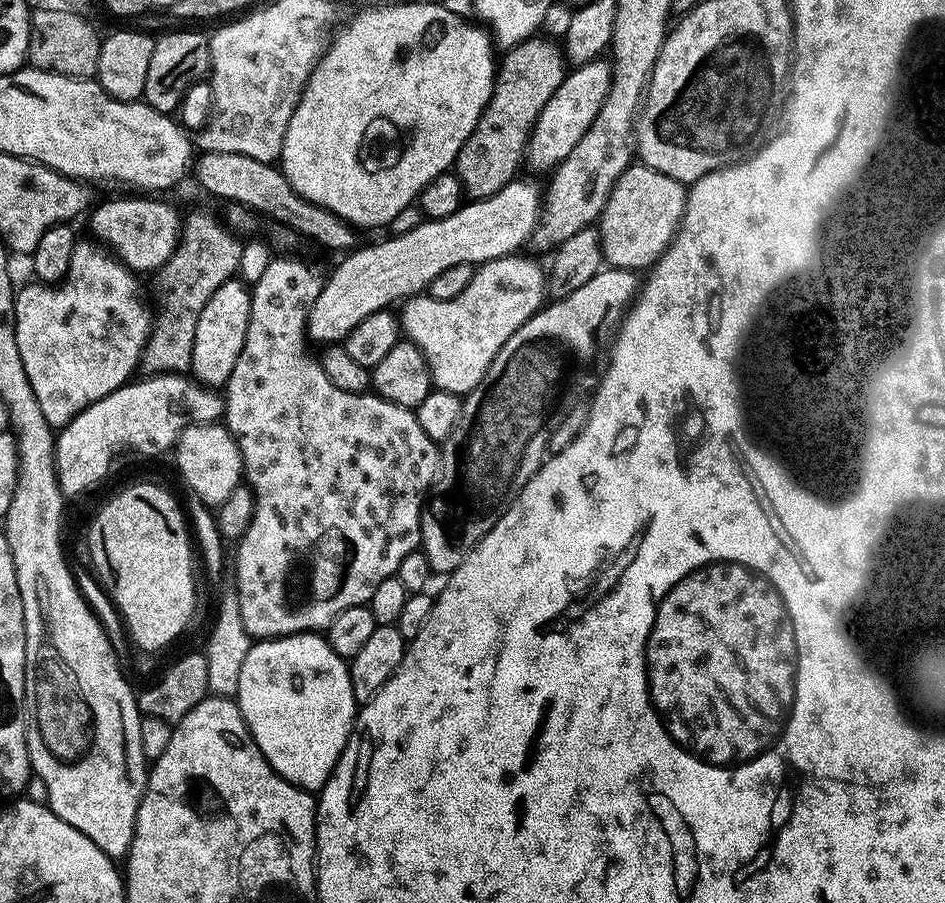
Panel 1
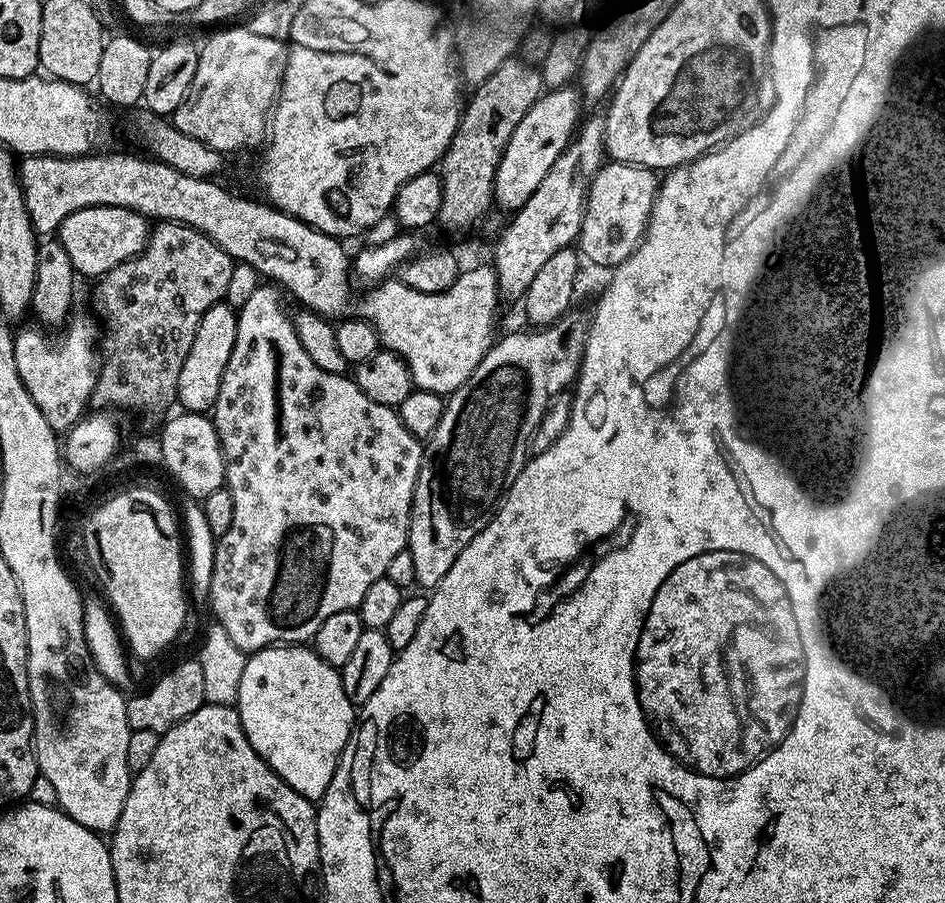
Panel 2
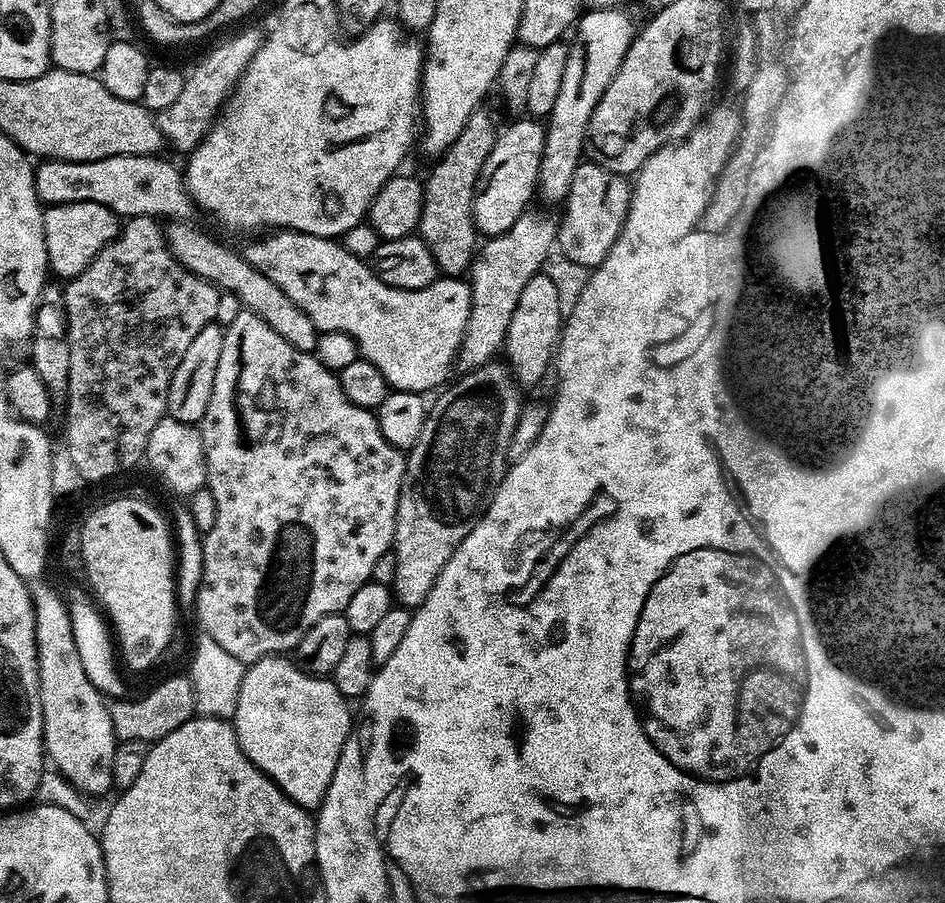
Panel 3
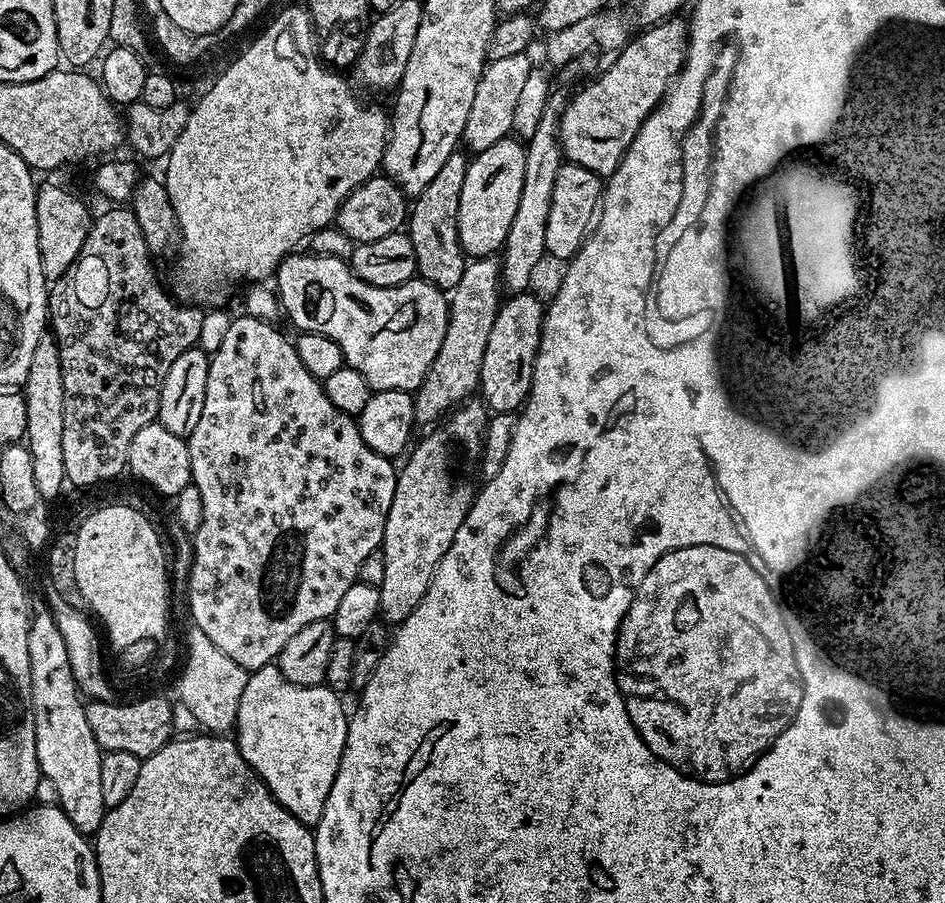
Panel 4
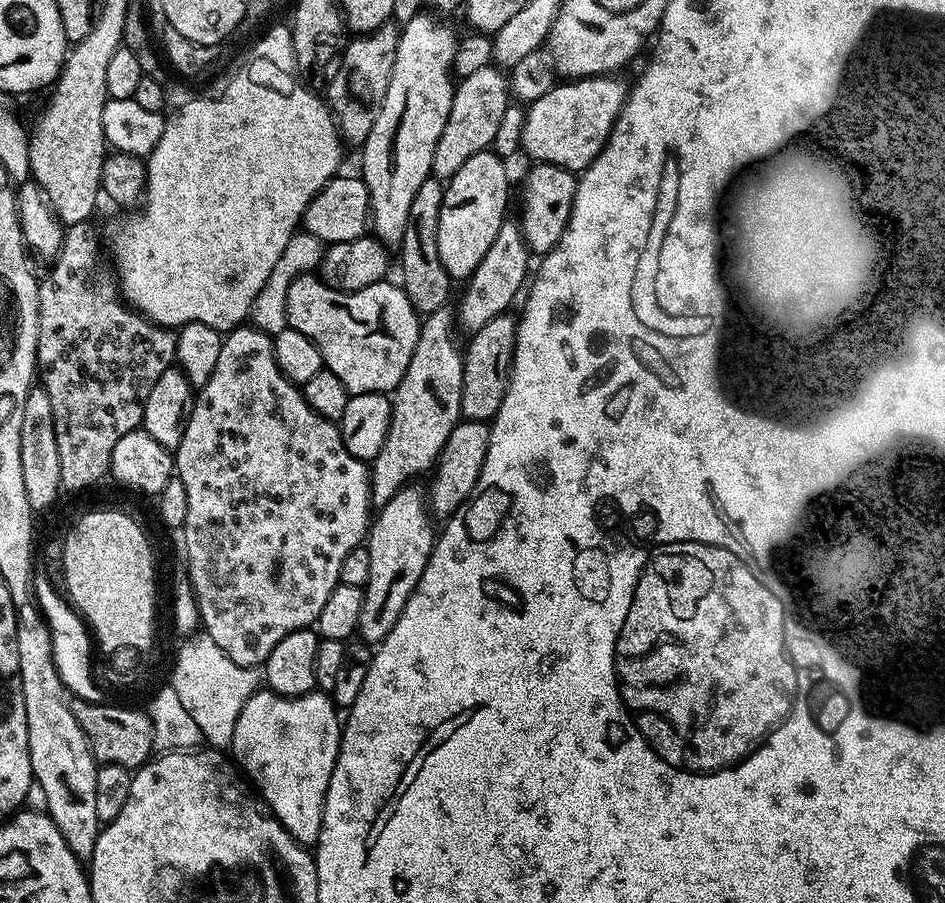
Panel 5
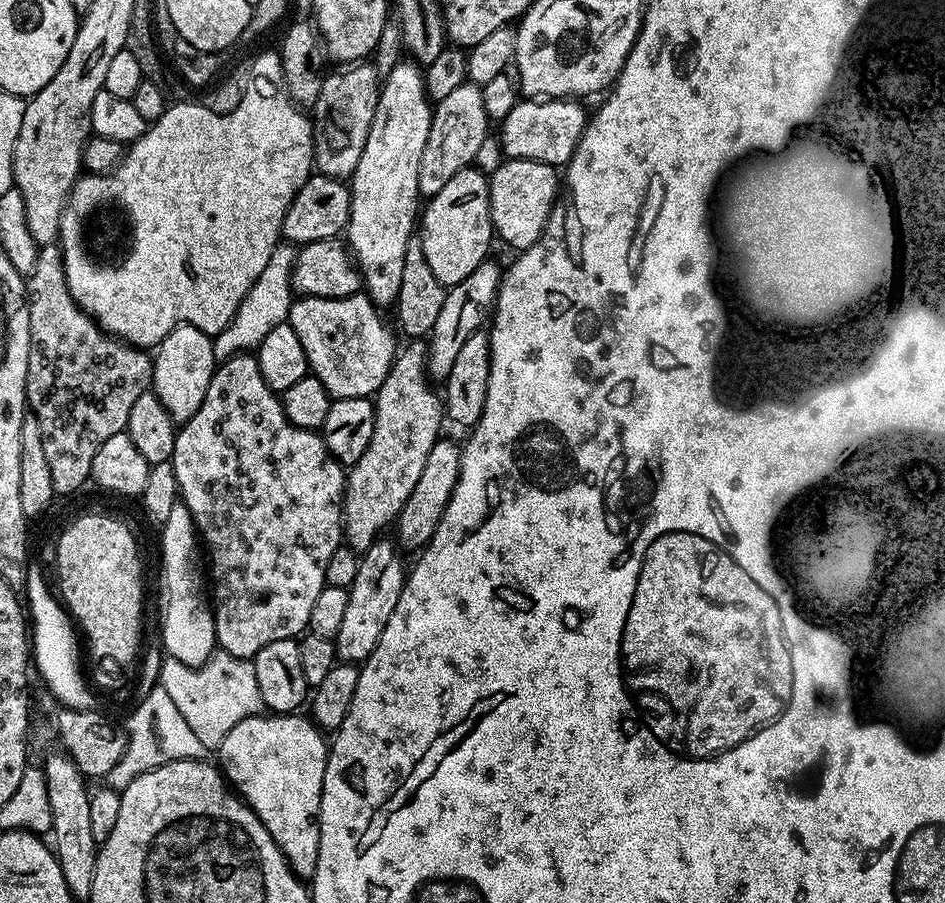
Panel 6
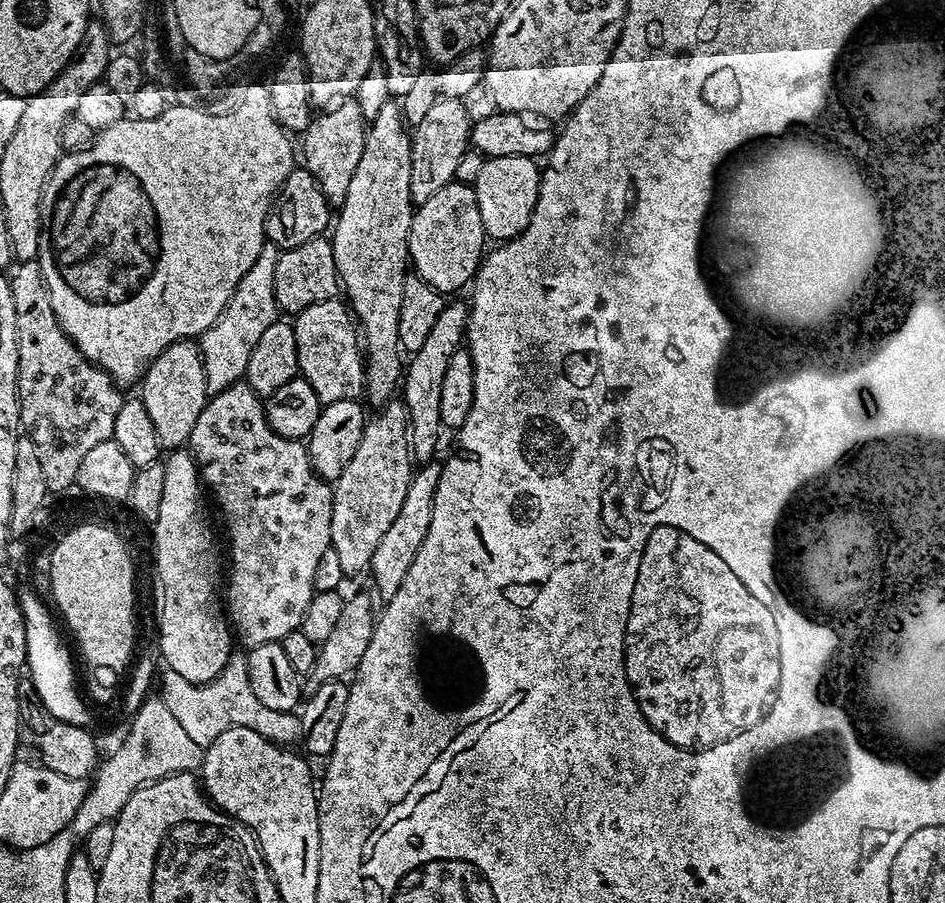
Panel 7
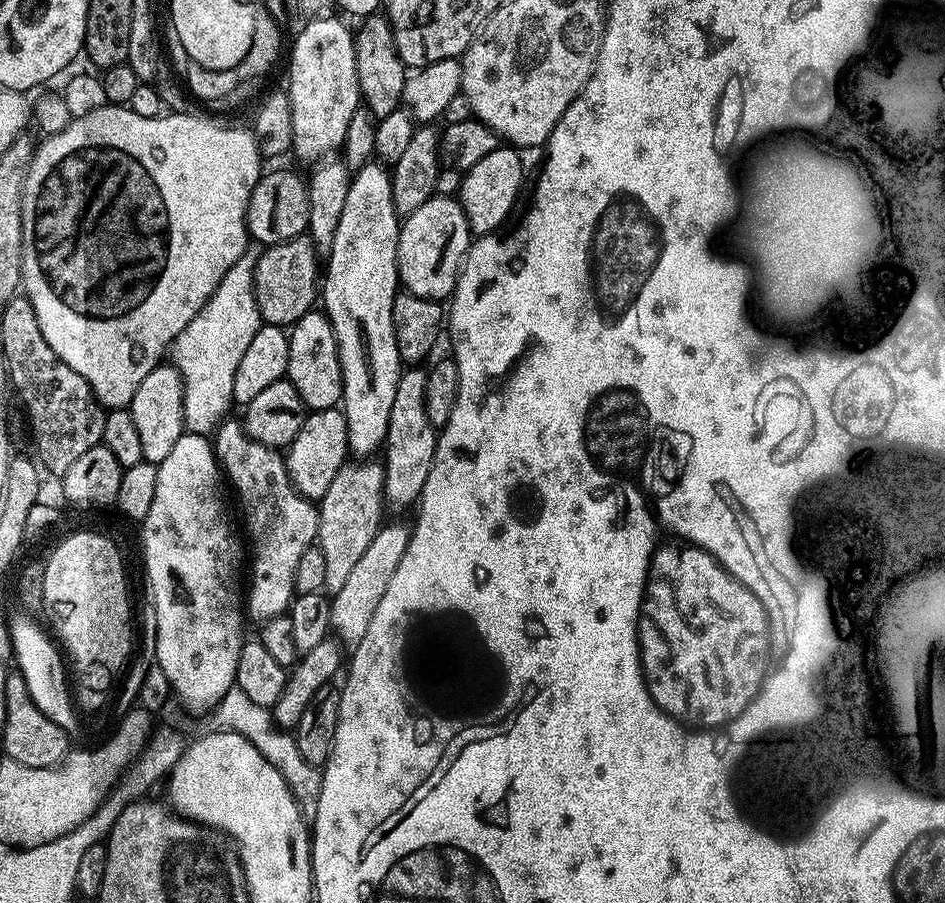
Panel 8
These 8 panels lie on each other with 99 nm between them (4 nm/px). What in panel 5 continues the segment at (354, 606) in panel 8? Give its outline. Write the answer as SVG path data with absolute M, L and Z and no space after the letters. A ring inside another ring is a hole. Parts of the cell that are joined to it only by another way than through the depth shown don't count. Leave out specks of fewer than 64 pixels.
M461 419L454 426L450 438L446 438L446 446L441 450L440 459L431 473L432 485L426 488L426 503L437 521L447 521L472 495L482 470L482 462L486 462L490 432L491 427L483 420Z

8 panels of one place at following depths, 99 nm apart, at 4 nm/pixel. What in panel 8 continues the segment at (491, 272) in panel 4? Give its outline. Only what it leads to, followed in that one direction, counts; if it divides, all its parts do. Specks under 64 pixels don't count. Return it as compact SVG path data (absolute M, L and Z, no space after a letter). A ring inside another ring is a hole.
M345 462L334 474L334 482L330 482L330 490L318 501L320 513L320 531L318 547L326 560L326 578L324 588L335 594L342 590L354 565L362 554L374 542L376 533L382 527L386 505L384 503L384 465L380 462L364 462L359 468L356 462Z

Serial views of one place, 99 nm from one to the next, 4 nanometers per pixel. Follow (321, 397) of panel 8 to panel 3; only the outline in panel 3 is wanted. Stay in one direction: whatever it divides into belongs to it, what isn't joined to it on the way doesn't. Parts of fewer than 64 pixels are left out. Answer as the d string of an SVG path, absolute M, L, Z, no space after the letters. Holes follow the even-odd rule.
M287 230L264 235L268 236L242 248L244 259L280 287L309 316L320 334L345 332L356 343L357 353L380 373L389 389L428 394L431 388L439 389L449 379L448 371L453 371L456 363L472 305L472 290L463 279L440 278L425 288L402 290L386 286L365 261L347 252L343 243L335 239Z

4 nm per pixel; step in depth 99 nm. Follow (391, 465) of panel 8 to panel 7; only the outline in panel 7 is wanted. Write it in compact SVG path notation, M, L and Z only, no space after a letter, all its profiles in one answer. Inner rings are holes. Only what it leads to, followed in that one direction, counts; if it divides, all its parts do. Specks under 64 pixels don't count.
M445 303L438 322L430 329L422 350L411 353L409 362L402 372L402 399L408 410L408 447L413 461L428 462L436 452L436 435L442 432L438 402L442 398L442 378L446 376L448 358L461 347L468 326L469 305Z

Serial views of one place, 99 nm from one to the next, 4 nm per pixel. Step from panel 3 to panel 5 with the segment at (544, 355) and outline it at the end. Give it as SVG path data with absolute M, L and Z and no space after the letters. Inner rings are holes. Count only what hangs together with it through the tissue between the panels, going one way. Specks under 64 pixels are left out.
M505 314L490 318L482 330L471 333L464 353L464 373L462 374L462 406L460 415L466 420L490 422L502 406L502 398L508 389L508 376L512 373L512 355L516 349L517 317Z

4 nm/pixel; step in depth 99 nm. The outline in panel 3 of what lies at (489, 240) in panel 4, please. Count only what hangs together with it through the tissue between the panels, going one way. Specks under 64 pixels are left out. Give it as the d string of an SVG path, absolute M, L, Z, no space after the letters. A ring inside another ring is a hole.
M516 118L513 124L508 124L499 129L494 142L494 150L490 150L490 158L482 166L480 176L476 180L475 195L472 198L472 220L476 224L477 233L481 237L491 238L510 230L514 222L529 207L528 204L536 196L536 178L538 166L542 162L544 149L544 124L536 118Z

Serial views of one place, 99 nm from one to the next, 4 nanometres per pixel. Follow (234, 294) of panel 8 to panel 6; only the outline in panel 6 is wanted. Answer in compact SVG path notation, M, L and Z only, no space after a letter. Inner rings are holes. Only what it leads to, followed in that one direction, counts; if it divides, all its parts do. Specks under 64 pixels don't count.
M287 242L277 244L266 270L258 274L258 282L250 286L246 298L242 298L242 306L234 314L234 318L214 338L217 357L227 358L235 356L237 352L251 353L259 348L262 338L274 330L274 326L285 323L288 311L294 299L292 286L292 267L296 261L297 245Z

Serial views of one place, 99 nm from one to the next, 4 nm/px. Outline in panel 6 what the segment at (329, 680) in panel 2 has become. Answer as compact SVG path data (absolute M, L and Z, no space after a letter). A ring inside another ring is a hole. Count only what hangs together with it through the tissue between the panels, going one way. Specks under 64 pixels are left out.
M261 714L240 720L218 749L219 767L227 783L238 793L245 804L249 804L254 814L270 830L270 838L282 850L293 872L301 878L310 878L318 866L318 846L320 845L320 799L326 774L329 741L325 733L304 714Z

